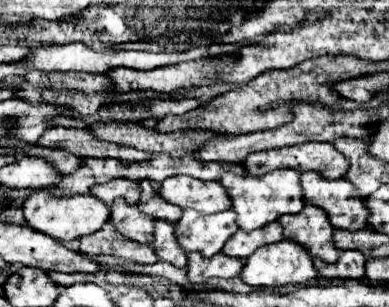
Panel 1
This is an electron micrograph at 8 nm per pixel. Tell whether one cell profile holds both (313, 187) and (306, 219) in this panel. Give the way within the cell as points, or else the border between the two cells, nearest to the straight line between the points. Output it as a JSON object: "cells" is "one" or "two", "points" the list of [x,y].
{"cells":"two","points":[[306,205],[318,206],[320,209],[323,209],[324,213],[326,213],[327,215],[328,221],[331,223],[332,229],[334,229]]}

